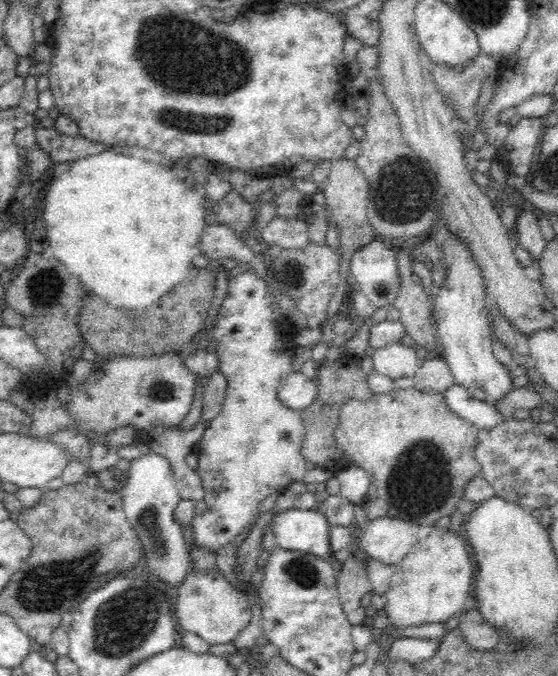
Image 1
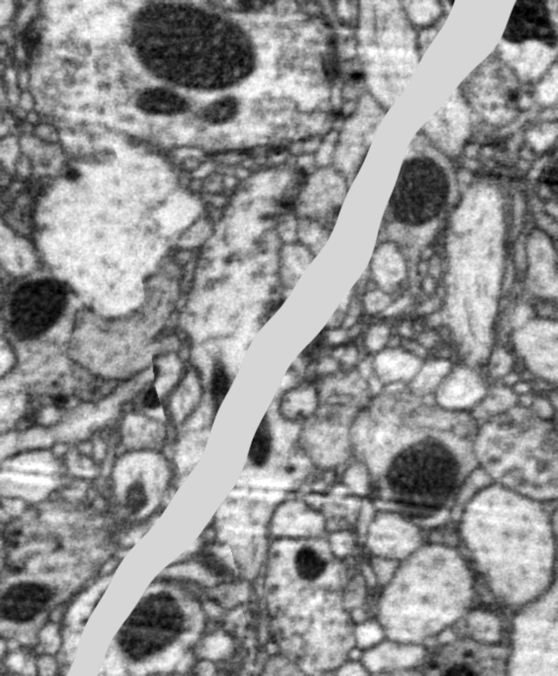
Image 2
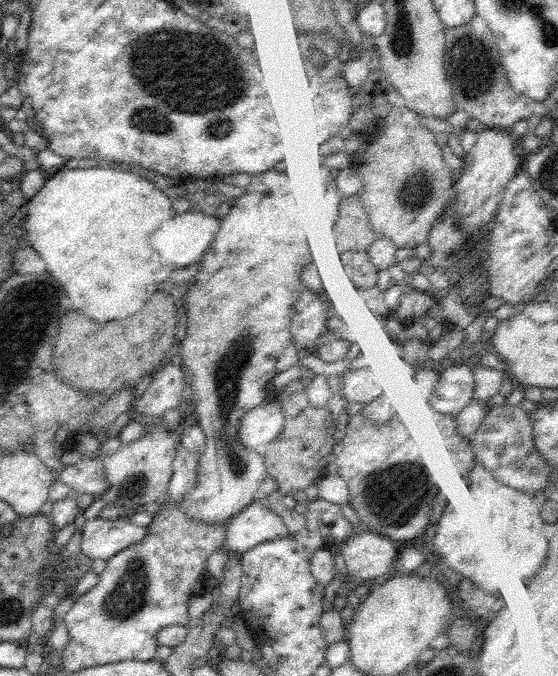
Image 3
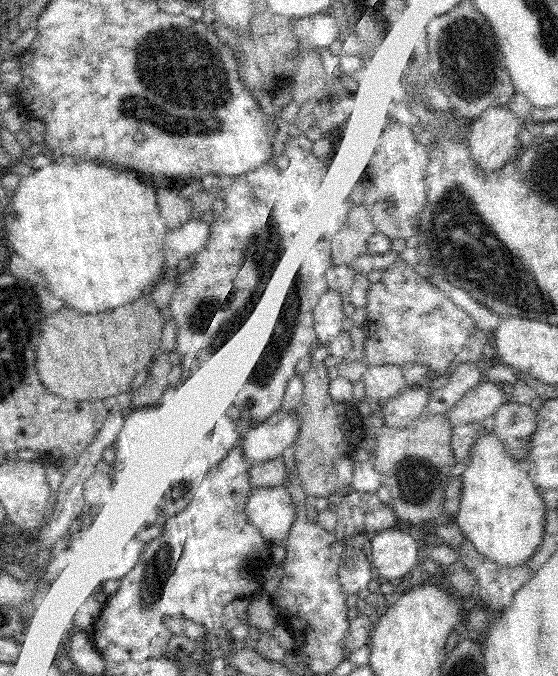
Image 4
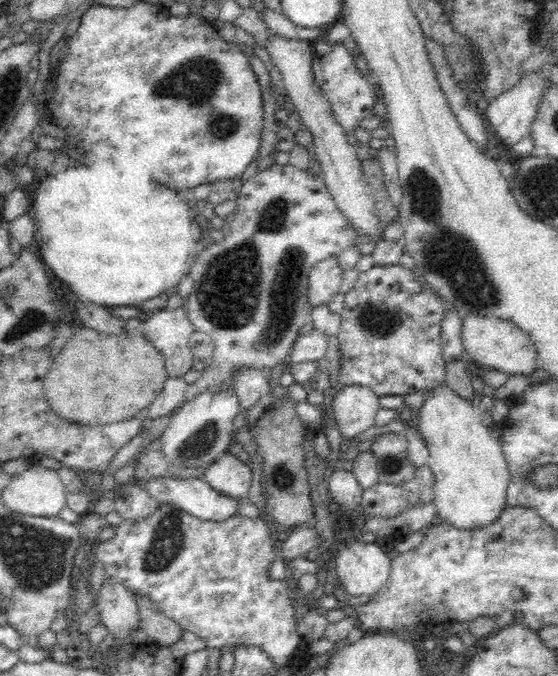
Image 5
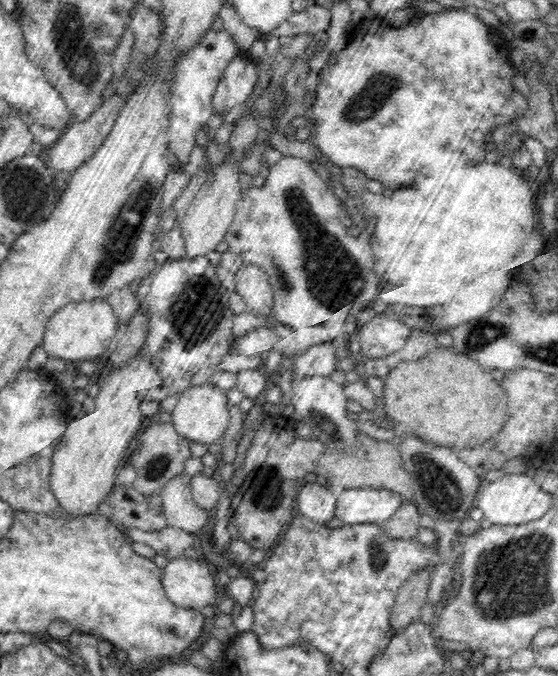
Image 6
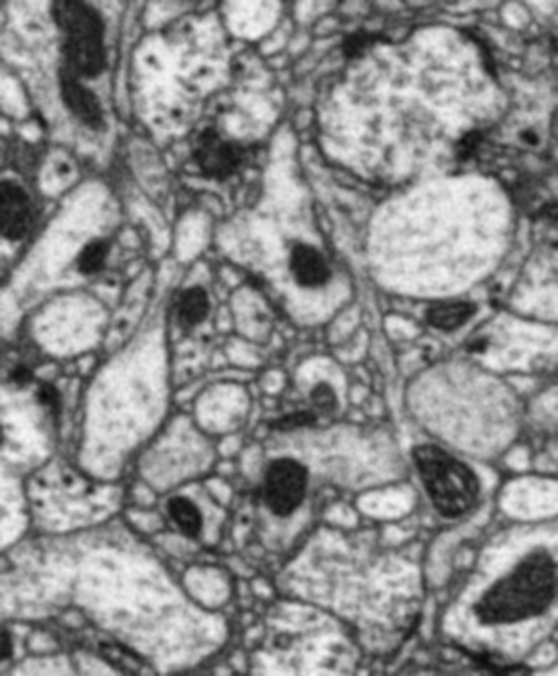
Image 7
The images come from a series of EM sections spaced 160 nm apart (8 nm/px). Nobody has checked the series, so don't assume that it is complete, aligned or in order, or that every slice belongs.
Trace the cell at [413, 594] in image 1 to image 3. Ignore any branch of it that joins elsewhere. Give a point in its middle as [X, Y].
[400, 618]

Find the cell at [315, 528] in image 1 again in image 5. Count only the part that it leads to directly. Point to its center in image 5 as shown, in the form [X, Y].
[195, 496]

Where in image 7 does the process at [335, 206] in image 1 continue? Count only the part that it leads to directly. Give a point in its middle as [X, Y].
[253, 317]

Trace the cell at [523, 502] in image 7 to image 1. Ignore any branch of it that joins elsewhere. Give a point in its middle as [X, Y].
[29, 463]

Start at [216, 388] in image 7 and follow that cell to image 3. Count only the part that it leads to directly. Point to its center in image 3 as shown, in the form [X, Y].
[367, 386]

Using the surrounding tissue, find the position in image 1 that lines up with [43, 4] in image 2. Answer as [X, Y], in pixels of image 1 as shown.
[60, 4]

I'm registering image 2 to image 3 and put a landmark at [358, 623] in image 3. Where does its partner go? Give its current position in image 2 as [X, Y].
[377, 610]

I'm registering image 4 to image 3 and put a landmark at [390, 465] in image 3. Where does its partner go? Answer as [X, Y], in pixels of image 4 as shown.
[421, 453]

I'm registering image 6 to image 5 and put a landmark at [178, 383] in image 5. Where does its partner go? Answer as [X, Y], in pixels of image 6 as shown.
[366, 388]

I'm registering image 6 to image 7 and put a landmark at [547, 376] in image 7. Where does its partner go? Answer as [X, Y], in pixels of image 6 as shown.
[534, 381]

